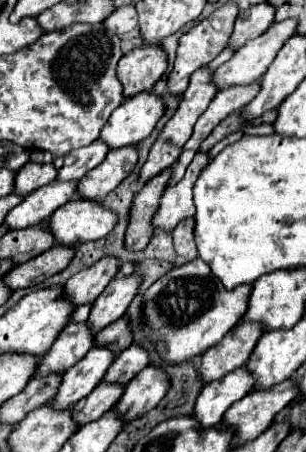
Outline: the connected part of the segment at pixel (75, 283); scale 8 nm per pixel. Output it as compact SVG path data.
M99 259L95 265L79 271L65 283L65 297L73 303L73 307L93 303L115 277L117 265L119 261L115 259Z

